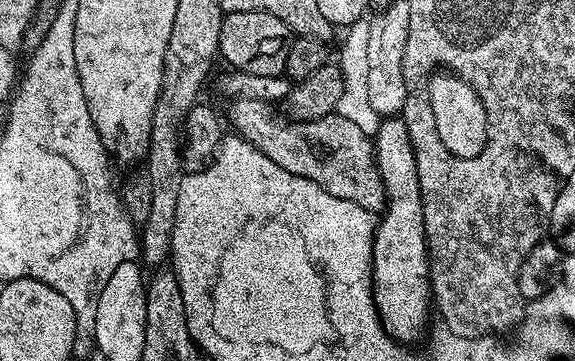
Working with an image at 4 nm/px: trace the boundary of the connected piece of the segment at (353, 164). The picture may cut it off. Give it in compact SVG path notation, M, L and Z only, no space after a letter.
M234 98L228 105L229 122L237 129L236 137L256 146L267 160L275 160L279 168L287 168L287 172L319 184L331 196L351 200L359 208L384 211L385 185L373 153L373 138L351 124L351 120L336 112L306 122L280 118L270 103L254 98Z

